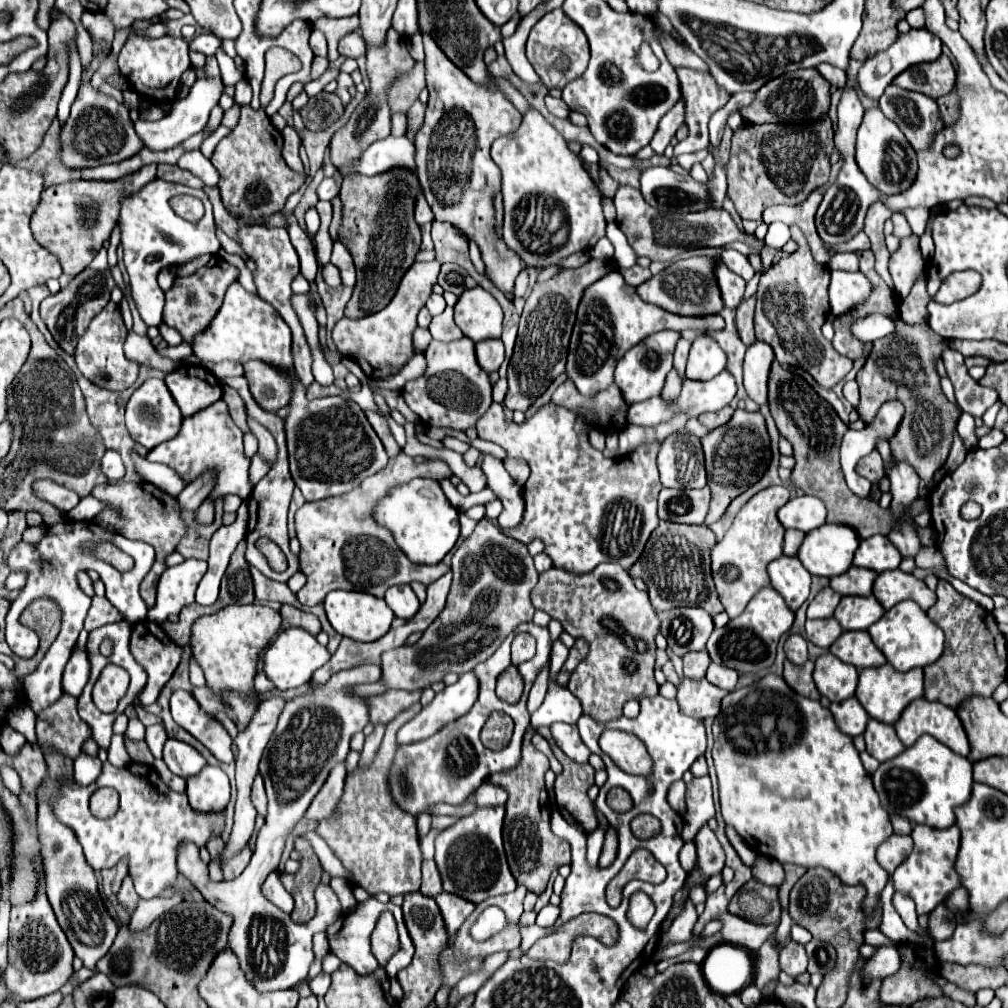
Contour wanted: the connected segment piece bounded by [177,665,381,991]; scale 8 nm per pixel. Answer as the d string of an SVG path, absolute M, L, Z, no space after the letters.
M359 665L331 675L325 685L315 685L311 695L287 701L287 707L279 717L275 735L271 735L271 743L267 743L267 751L263 753L263 759L259 763L259 773L265 779L269 799L267 819L259 831L253 857L237 879L221 883L209 881L207 865L199 859L199 847L195 843L179 843L177 847L179 871L201 891L201 895L209 903L215 903L221 911L233 915L227 947L235 951L247 979L251 979L251 983L255 983L259 991L289 989L301 983L315 961L311 943L313 933L325 931L325 927L329 927L343 913L333 889L319 883L315 889L315 895L319 895L317 915L309 923L297 925L287 913L279 911L261 895L261 885L267 875L279 865L281 851L291 827L305 815L309 803L325 783L329 771L347 757L349 739L353 737L353 733L363 731L363 727L369 723L367 705L361 697L347 695L347 689L359 683L375 683L379 681L379 675L381 669L377 665Z

